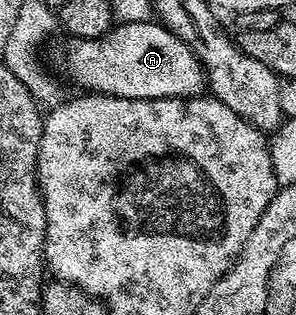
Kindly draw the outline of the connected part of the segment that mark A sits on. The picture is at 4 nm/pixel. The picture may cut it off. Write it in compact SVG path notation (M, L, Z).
M159 21L120 23L101 39L77 39L69 44L64 67L85 92L114 99L185 99L205 94L200 58Z

